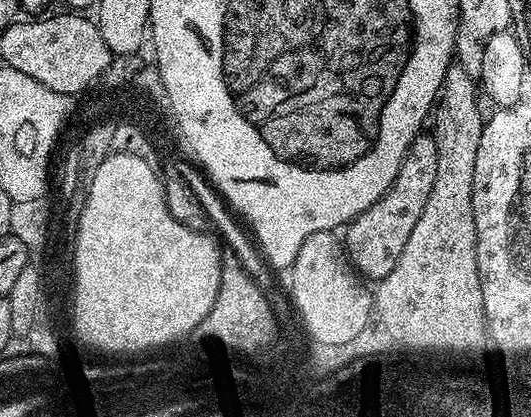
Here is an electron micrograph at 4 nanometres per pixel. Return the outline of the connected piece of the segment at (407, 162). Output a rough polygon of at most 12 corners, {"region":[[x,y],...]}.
{"region":[[418,134],[388,190],[344,229],[350,264],[395,270],[431,190],[439,150]]}

